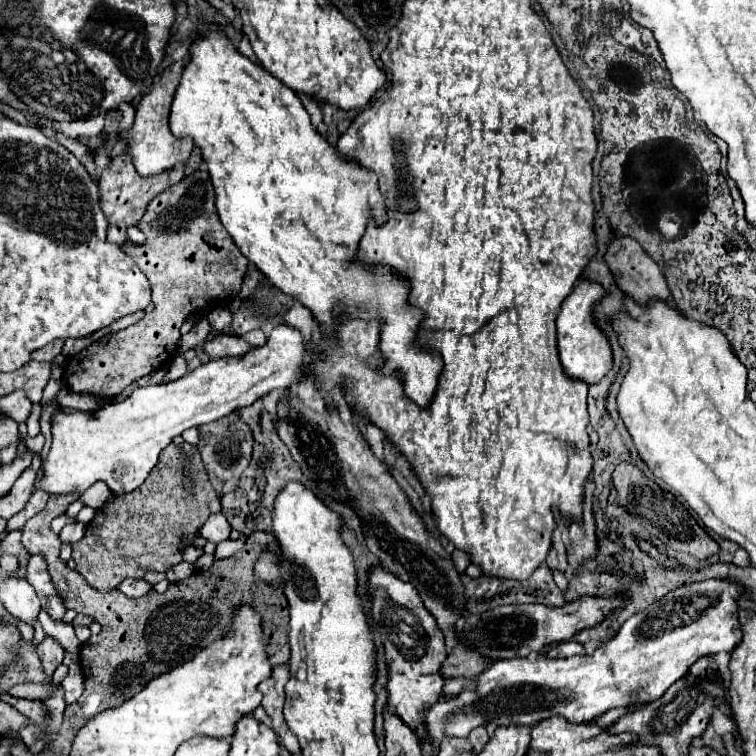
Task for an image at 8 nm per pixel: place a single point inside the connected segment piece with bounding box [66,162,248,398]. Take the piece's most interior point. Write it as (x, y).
(191, 262)

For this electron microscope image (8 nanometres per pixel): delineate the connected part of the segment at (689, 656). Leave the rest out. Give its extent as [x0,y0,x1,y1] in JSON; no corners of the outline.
[426,580,742,754]

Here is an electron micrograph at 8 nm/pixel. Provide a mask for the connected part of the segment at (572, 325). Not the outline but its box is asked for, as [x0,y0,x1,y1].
[556,280,614,384]

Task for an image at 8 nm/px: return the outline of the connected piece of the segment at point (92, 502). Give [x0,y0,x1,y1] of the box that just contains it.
[80,482,112,510]

